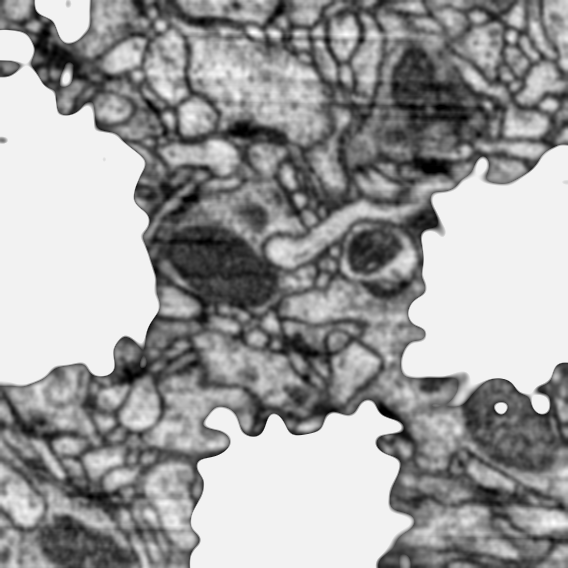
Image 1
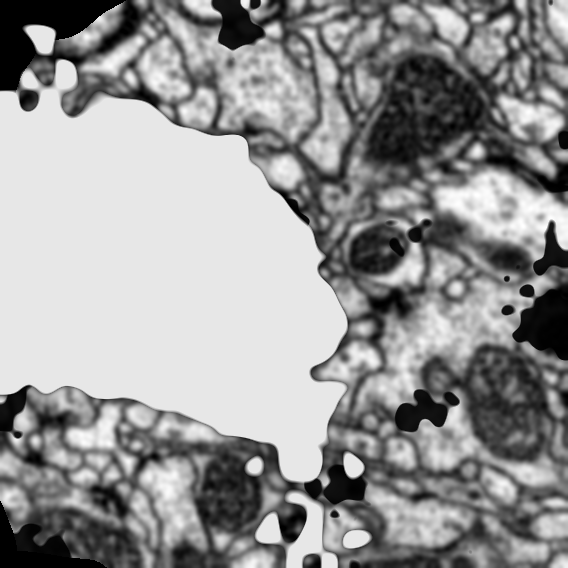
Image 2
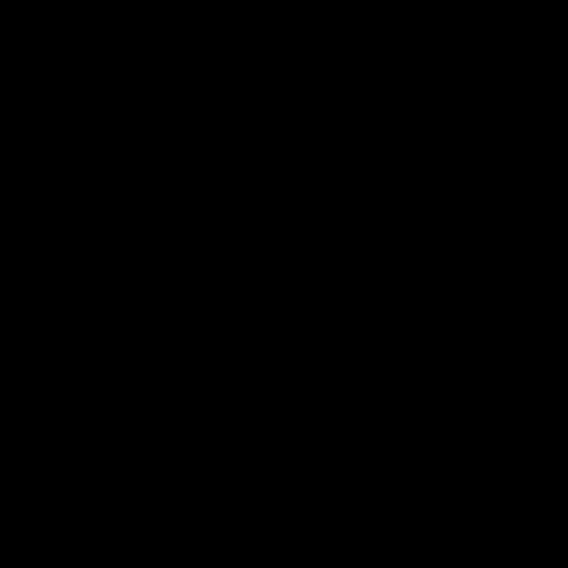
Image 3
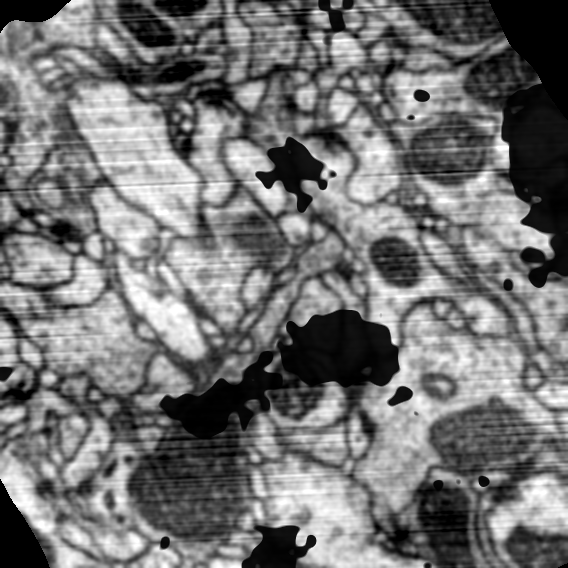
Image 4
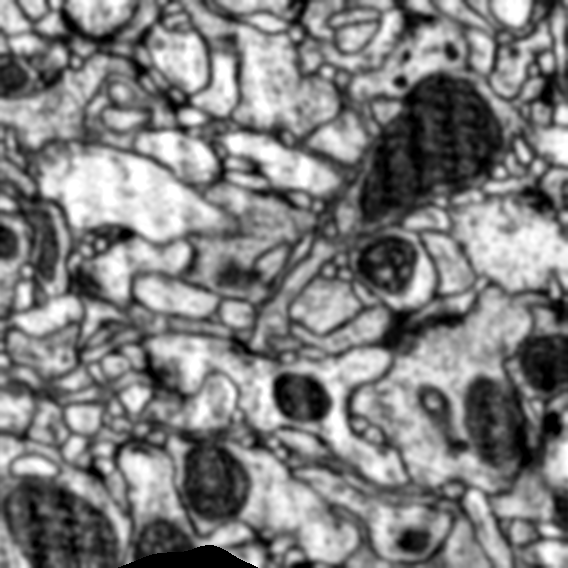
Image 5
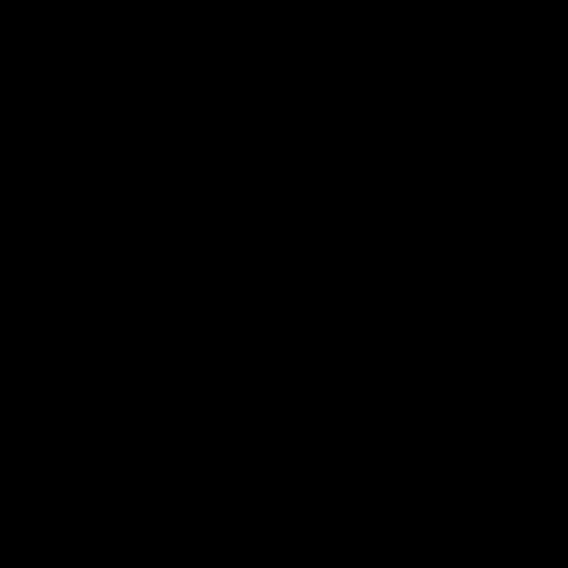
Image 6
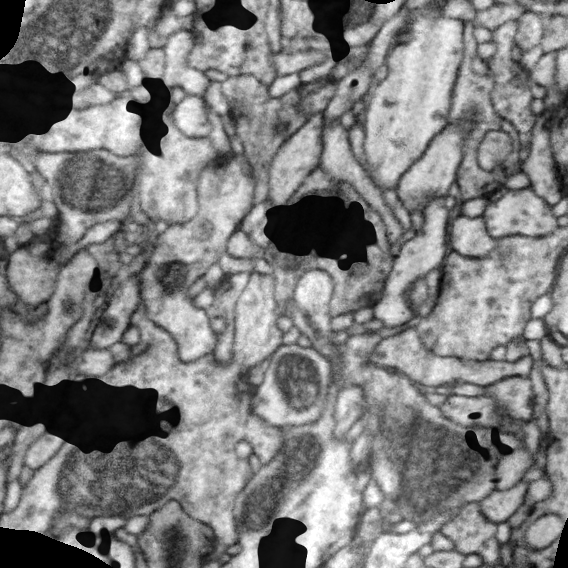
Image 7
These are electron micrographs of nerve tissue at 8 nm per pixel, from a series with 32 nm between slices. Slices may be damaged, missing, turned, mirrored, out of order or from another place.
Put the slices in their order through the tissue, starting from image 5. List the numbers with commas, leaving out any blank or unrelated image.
5, 4, 2, 7, 1

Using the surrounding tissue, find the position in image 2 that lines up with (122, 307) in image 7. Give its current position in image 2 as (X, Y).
(342, 437)

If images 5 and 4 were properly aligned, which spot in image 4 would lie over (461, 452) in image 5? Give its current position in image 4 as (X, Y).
(499, 396)

